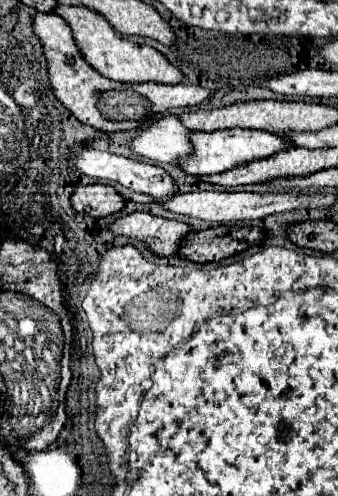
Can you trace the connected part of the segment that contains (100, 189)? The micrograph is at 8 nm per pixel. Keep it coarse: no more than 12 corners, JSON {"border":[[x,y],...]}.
{"border":[[109,184],[79,186],[71,204],[81,214],[105,218],[125,208]]}

